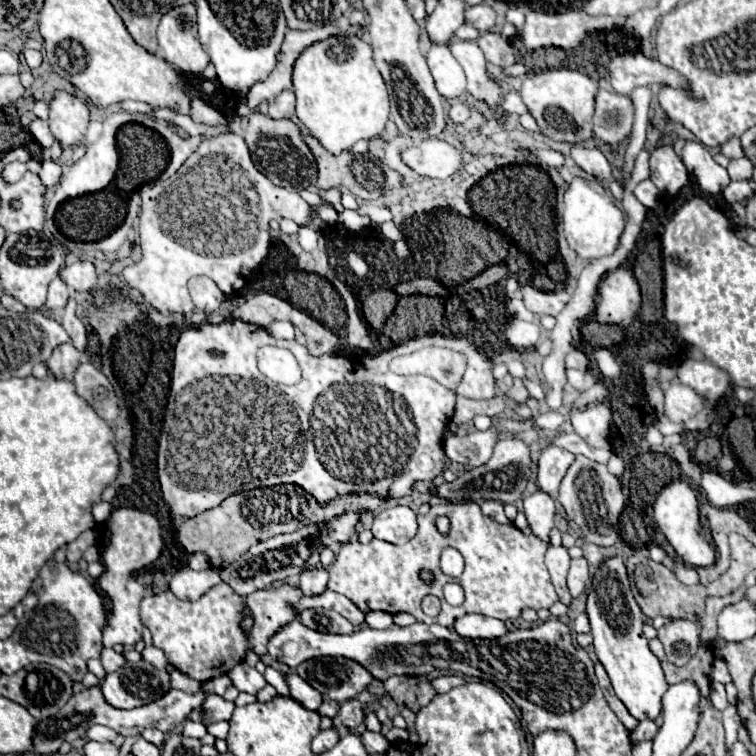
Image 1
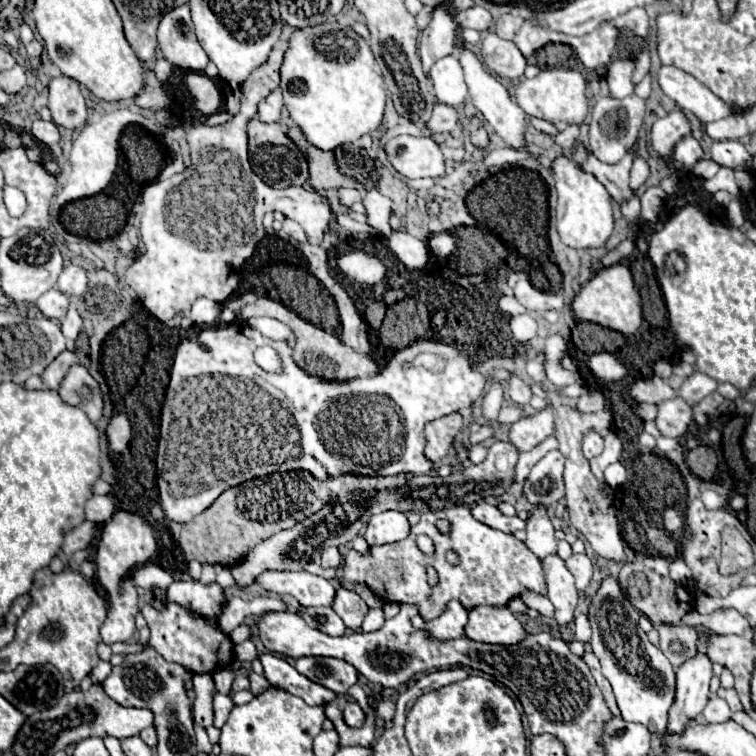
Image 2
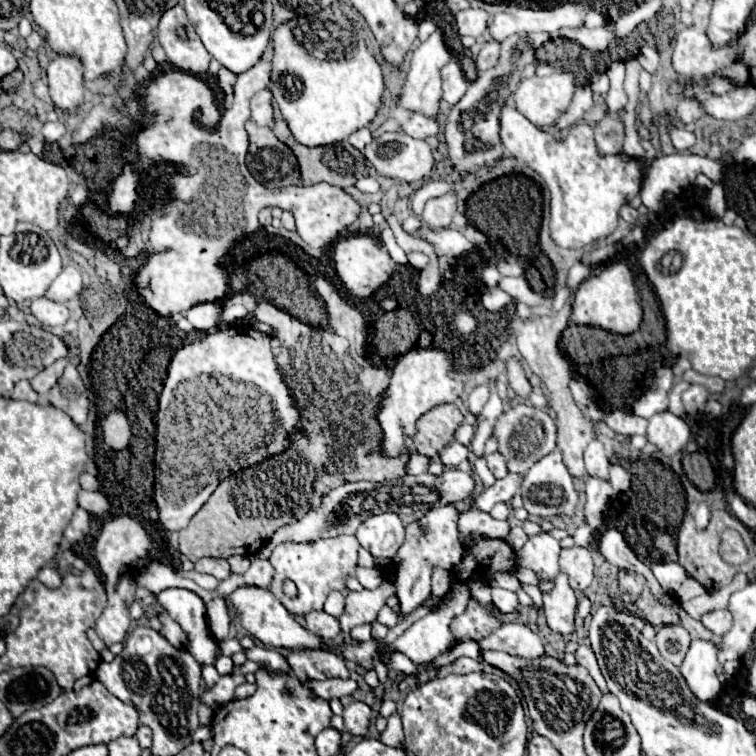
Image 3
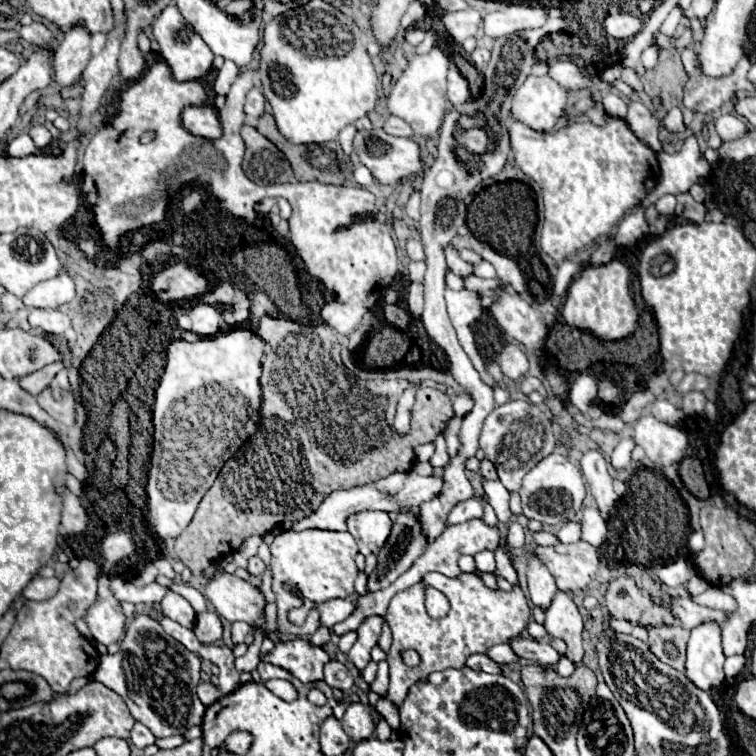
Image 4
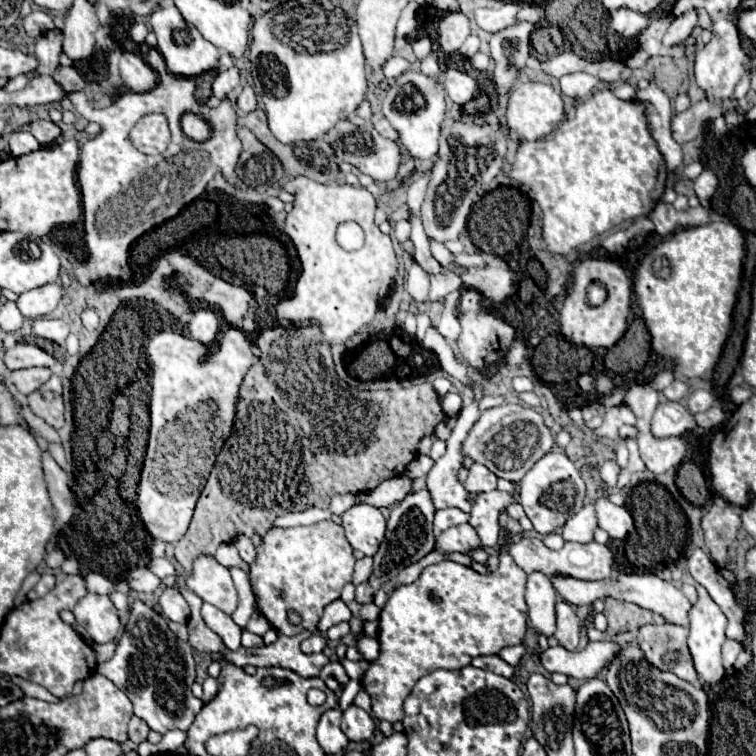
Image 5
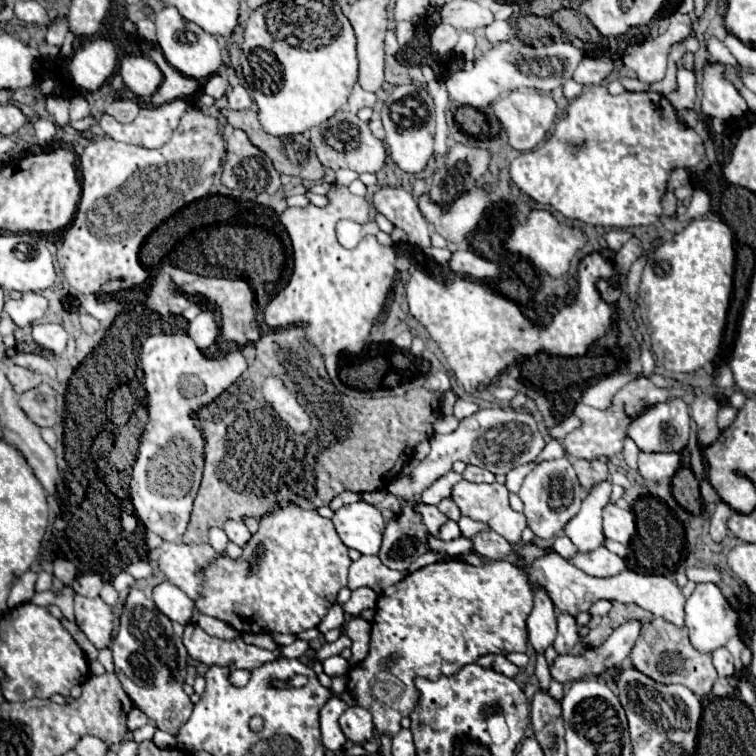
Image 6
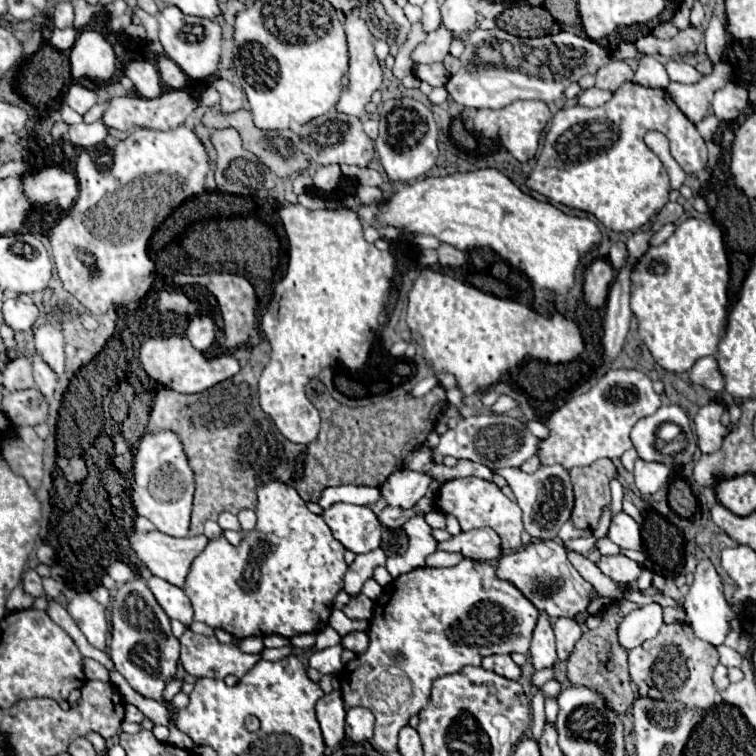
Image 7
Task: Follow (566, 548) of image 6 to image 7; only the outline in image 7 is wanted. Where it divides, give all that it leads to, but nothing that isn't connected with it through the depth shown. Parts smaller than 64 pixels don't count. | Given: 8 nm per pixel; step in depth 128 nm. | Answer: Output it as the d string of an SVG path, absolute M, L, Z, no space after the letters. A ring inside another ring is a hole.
M566 550L568 560L572 562L572 566L582 574L582 578L586 578L600 596L610 596L610 598L620 598L622 592L616 592L616 582L608 580L608 576L604 576L594 562L590 562L586 556L574 552L574 550Z

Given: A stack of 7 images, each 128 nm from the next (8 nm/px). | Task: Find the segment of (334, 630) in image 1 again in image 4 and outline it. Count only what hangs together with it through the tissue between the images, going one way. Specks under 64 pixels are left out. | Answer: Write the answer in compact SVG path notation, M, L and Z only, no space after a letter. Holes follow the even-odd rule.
M318 626L318 630L312 634L310 638L310 644L316 644L316 646L326 646L330 642L330 636L332 636L332 630L326 628L326 626Z

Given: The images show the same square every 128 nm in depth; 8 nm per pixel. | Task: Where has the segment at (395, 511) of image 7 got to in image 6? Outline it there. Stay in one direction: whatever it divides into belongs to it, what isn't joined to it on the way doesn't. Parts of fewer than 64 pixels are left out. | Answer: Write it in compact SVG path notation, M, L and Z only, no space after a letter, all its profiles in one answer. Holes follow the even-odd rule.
M420 506L420 514L424 516L424 524L426 524L426 528L430 530L430 534L434 536L434 538L438 538L438 530L440 530L440 526L442 524L446 524L448 522L448 518L436 508L436 506Z

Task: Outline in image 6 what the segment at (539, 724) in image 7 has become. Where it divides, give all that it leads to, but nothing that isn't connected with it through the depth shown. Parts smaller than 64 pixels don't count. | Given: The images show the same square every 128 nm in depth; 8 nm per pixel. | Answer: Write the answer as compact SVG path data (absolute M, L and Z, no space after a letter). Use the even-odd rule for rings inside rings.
M538 652L536 654L536 676L538 676L538 680L540 680L540 688L544 688L544 690L548 690L548 684L550 684L550 672L548 672L548 662L546 662L546 658L544 658L544 654L542 652Z

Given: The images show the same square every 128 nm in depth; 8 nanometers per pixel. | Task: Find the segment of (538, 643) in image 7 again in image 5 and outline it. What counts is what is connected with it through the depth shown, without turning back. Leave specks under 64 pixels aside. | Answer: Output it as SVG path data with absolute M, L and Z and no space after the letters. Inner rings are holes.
M532 572L526 582L526 604L530 608L530 622L536 632L546 636L554 634L556 618L554 618L554 604L556 604L556 588L542 572Z

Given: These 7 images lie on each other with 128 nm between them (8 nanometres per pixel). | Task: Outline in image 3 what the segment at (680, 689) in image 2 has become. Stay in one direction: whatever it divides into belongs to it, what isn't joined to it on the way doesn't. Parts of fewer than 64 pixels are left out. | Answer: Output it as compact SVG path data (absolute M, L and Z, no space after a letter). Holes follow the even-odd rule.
M692 640L690 650L680 666L680 672L700 702L714 702L720 692L720 682L716 676L718 650L712 642Z

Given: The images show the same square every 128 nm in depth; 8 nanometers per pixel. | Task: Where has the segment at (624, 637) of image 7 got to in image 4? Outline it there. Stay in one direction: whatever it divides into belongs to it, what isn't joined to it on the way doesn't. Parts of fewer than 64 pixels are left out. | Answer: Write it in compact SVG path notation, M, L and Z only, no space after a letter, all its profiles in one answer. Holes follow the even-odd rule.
M514 636L508 644L516 652L516 656L526 658L530 662L552 666L552 664L556 664L560 660L560 654L546 640L538 642L534 638L530 638L530 636Z

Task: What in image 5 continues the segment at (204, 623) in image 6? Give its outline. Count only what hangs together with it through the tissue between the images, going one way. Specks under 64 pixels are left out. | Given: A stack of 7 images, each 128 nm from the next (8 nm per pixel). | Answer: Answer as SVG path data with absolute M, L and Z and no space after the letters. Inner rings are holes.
M204 604L202 606L202 618L224 640L228 650L238 650L242 646L240 644L242 630L234 624L234 620L228 614L224 614L222 610L218 610L212 604Z

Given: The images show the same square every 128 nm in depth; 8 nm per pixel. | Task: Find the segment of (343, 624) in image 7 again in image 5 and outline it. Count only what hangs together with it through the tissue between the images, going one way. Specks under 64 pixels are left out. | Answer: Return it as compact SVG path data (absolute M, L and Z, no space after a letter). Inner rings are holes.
M358 636L356 644L358 644L360 652L364 654L364 658L368 662L372 662L372 660L376 660L380 656L380 644L378 644L378 640L370 640L368 636Z

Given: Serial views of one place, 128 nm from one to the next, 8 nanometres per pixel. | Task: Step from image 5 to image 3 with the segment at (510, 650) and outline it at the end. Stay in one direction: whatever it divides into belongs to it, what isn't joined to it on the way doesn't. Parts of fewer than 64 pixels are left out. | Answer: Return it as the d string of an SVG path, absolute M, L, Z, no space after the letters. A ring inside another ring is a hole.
M460 642L452 652L446 652L446 654L442 654L442 656L438 656L432 664L434 666L438 666L438 664L450 664L450 660L456 660L456 658L460 658L460 656L470 656L470 658L478 658L480 656L480 646L476 644L476 642Z

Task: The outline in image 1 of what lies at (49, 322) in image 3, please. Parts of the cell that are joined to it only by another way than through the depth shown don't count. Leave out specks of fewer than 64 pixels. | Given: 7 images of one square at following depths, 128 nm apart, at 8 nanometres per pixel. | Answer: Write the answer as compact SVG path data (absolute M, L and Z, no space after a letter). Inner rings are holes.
M56 276L48 288L48 300L46 300L46 308L50 310L56 310L56 308L64 308L66 306L66 300L68 300L68 286L66 282Z

